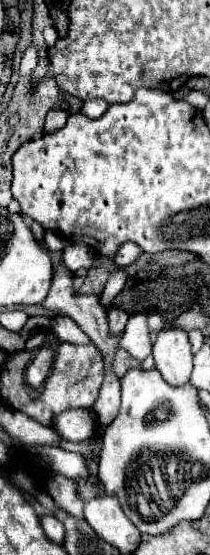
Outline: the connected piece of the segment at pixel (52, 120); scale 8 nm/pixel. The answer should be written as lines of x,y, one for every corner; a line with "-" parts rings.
51,109
47,113
47,119
45,119
45,133
53,133
53,131
61,129
67,123
69,116
70,114
66,110

